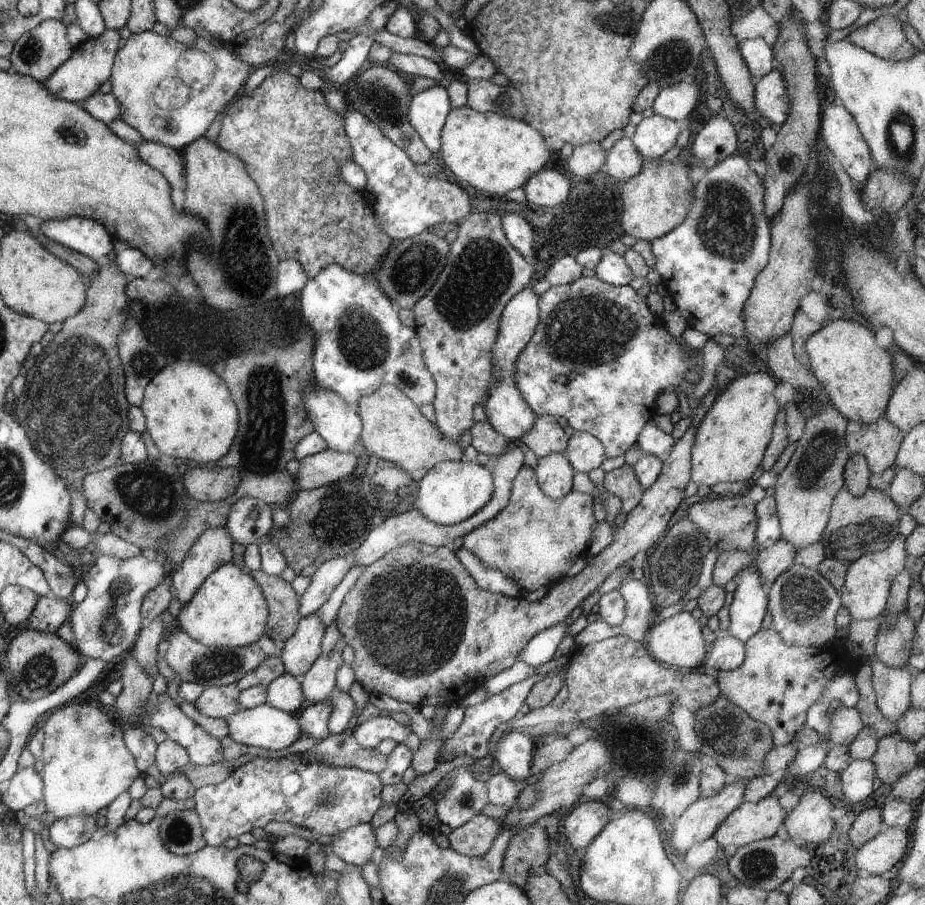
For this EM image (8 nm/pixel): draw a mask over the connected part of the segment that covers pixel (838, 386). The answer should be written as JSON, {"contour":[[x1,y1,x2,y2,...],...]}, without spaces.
{"contour":[[833,320,829,326,817,330,805,342,809,356,809,372,819,380,827,392,827,400,847,422,861,422,865,426,879,420,893,394,893,358,873,340,873,334,857,322]]}

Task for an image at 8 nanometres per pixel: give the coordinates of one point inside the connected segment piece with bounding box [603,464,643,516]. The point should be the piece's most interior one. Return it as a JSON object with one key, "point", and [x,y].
{"point":[622,482]}

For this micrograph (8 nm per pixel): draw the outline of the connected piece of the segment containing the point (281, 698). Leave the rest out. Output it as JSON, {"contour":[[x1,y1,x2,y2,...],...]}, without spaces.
{"contour":[[283,674,271,680,267,684,267,704,289,714,299,714,299,710,305,706,305,694,299,678]]}

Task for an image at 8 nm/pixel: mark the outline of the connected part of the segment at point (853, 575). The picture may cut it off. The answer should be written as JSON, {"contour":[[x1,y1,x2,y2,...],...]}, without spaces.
{"contour":[[897,534,887,550,873,552,873,554,861,554,855,562,847,566,845,582,839,594,841,594,841,606,847,610,851,620,873,620,883,614,889,588,891,588,891,580,895,574,899,574,899,570,903,570,905,560,909,560,905,552,905,536]]}

